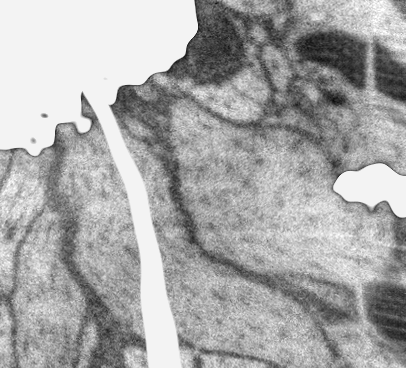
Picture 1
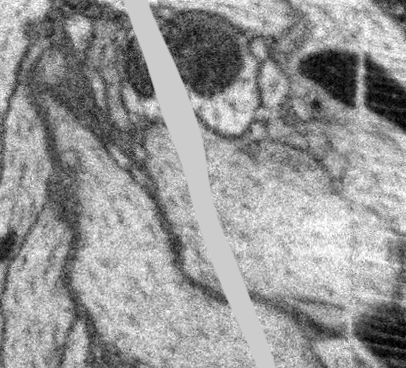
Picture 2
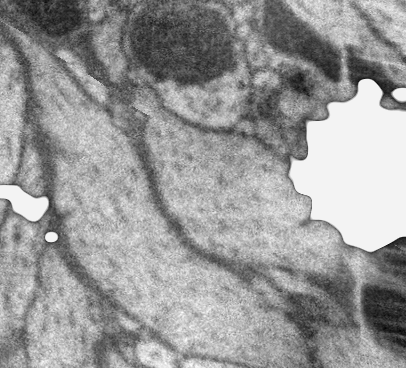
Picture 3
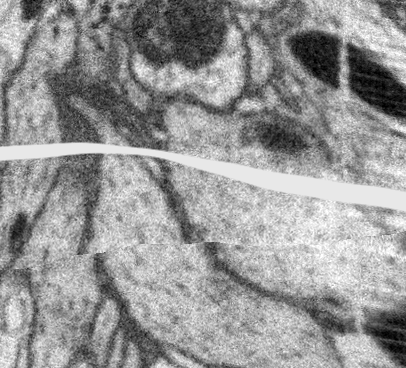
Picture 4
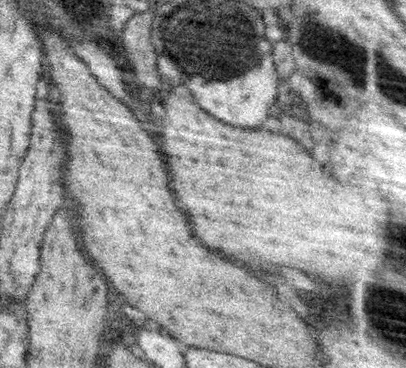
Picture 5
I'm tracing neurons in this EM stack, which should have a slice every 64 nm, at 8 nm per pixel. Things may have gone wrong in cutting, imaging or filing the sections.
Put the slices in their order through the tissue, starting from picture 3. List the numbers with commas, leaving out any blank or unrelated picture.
3, 5, 1, 2, 4

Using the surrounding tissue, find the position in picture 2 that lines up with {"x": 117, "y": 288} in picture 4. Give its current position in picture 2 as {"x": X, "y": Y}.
{"x": 89, "y": 301}

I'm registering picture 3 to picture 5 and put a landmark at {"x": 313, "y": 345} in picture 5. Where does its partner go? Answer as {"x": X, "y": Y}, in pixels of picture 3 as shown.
{"x": 313, "y": 350}

